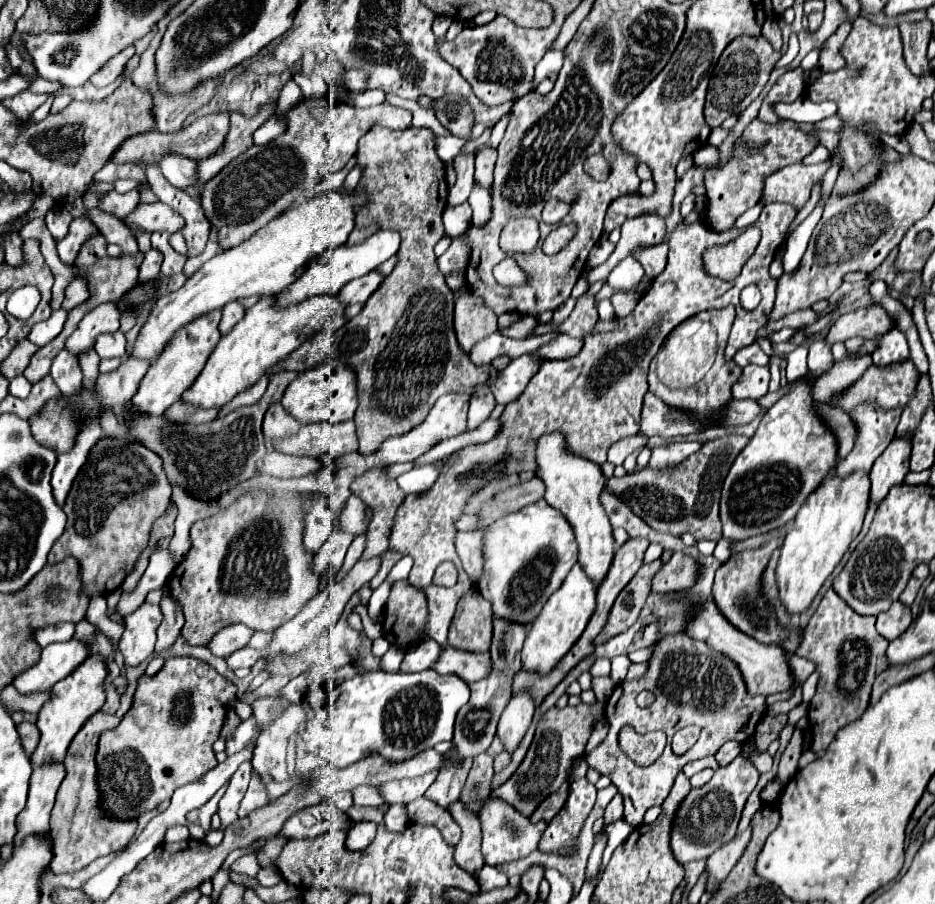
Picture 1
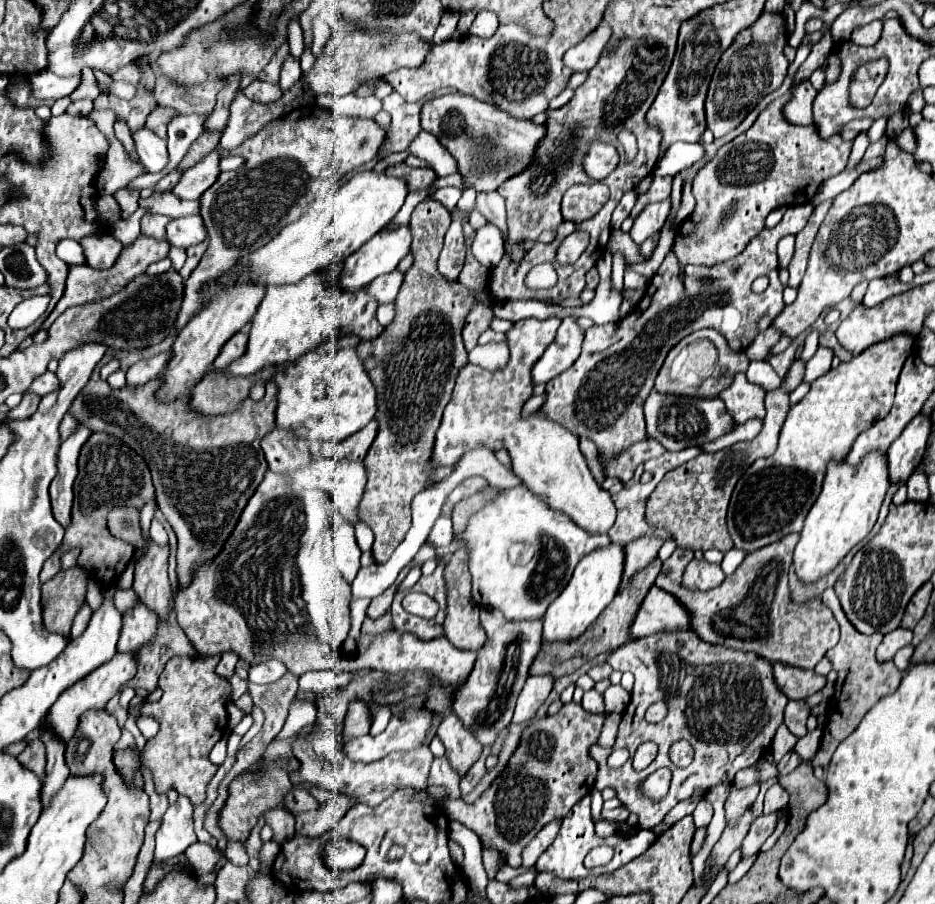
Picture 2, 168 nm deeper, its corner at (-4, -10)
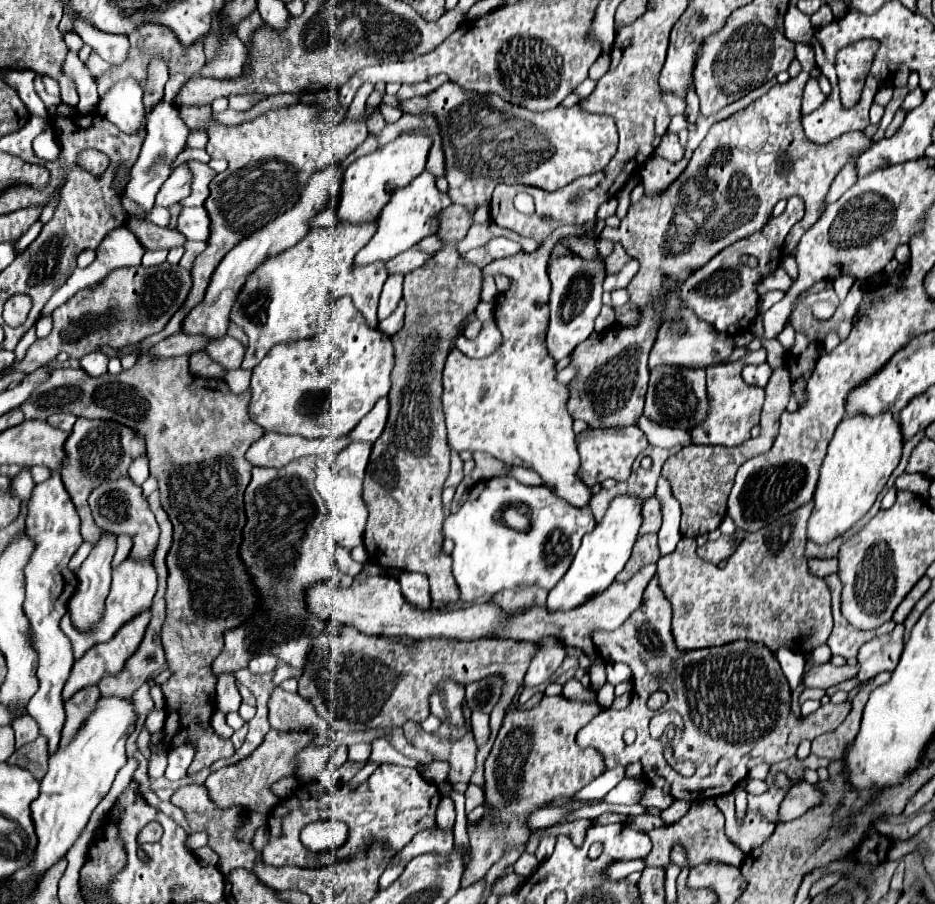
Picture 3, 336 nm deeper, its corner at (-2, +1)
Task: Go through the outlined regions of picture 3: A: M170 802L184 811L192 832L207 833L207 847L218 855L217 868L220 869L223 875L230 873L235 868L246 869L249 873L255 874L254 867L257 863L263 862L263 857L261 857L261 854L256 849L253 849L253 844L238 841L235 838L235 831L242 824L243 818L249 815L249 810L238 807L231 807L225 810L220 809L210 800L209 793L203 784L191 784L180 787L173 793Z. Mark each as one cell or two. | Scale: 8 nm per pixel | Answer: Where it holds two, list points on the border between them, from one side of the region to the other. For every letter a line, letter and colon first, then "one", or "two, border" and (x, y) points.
A: one

